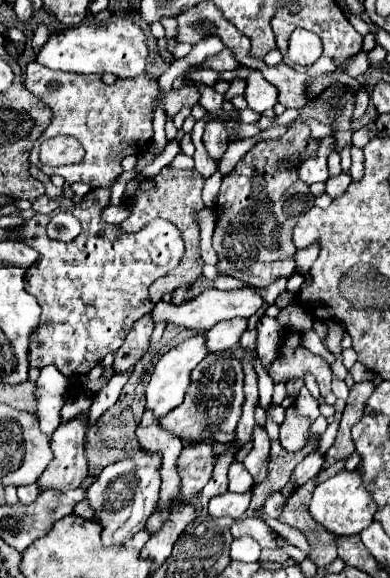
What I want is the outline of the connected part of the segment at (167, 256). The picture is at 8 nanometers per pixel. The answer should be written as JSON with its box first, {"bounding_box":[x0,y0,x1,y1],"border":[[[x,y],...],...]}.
{"bounding_box":[17,188,183,374],"border":[[[99,188],[91,190],[79,206],[73,208],[73,216],[81,220],[81,234],[71,242],[59,242],[49,240],[45,234],[47,216],[35,214],[31,220],[25,222],[21,230],[17,230],[29,246],[39,250],[39,260],[27,270],[25,274],[25,290],[33,294],[41,306],[41,320],[35,332],[31,332],[29,342],[29,366],[31,368],[43,368],[47,364],[53,364],[61,374],[85,374],[89,372],[97,360],[105,358],[109,352],[117,352],[117,348],[123,344],[127,332],[131,330],[133,322],[141,316],[149,314],[153,308],[153,302],[149,298],[149,286],[165,276],[175,264],[179,264],[183,256],[183,240],[179,236],[179,230],[173,224],[167,224],[165,220],[155,220],[155,224],[147,224],[147,228],[127,234],[117,226],[109,226],[101,220],[103,208],[107,208],[111,202],[111,190]]]}

